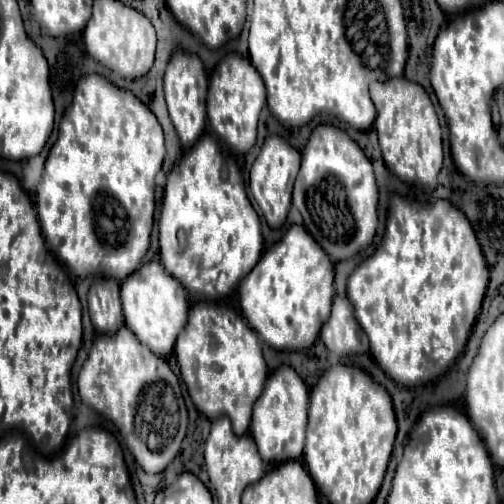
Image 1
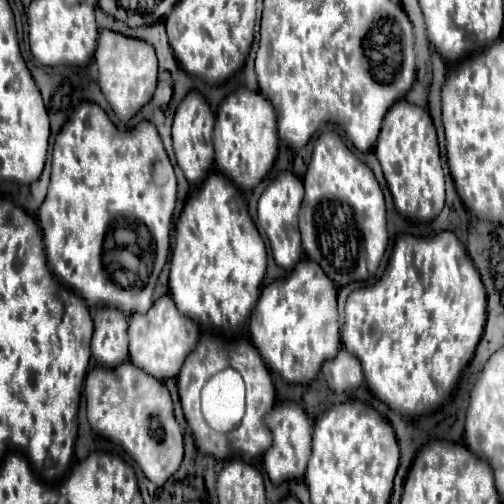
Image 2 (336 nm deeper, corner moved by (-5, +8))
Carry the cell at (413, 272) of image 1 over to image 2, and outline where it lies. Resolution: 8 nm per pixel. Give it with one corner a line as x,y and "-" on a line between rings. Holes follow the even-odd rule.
440,232
440,234
432,236
432,238
400,236
396,240
396,244
394,244
394,252
392,252
392,258
390,258
390,262
386,266
386,272
384,272
382,280
378,280
374,286
360,288
360,290
356,290
356,292
352,292
348,296
348,300
346,300
346,318
344,320
346,322
342,326
342,346
360,360
366,384
372,390
372,394
378,400
382,400
384,404
388,404
392,410
400,412
402,416
422,416
422,414
436,412
448,400
448,396
454,390
452,386
458,384
458,378
460,378
462,370
472,360
476,344
480,342
482,332
484,332
484,324
486,324
486,292
484,292
482,280
478,276
478,270
474,268
474,264
470,260
470,256
466,254
464,246
460,244
460,240
452,232

